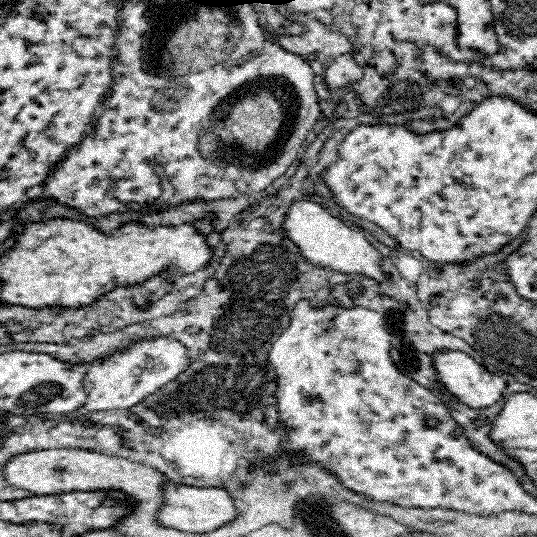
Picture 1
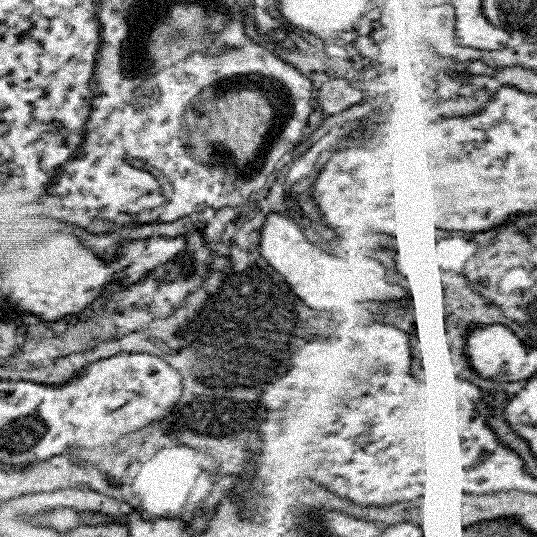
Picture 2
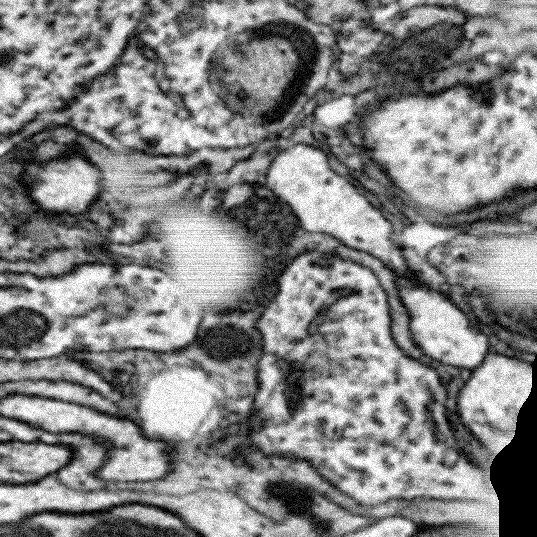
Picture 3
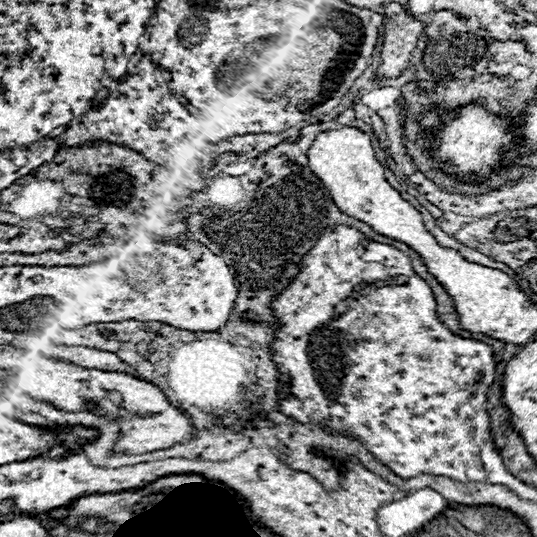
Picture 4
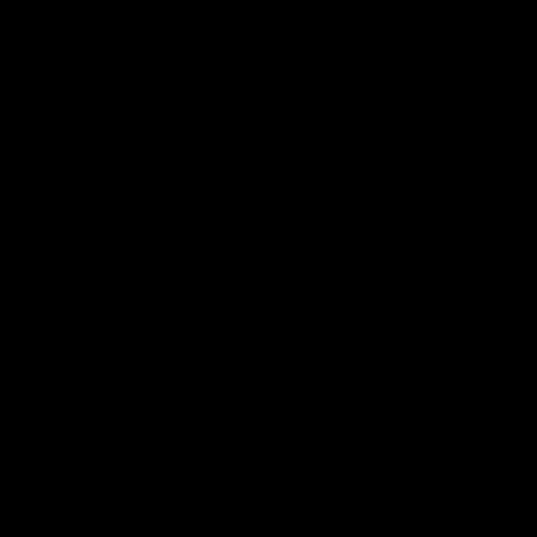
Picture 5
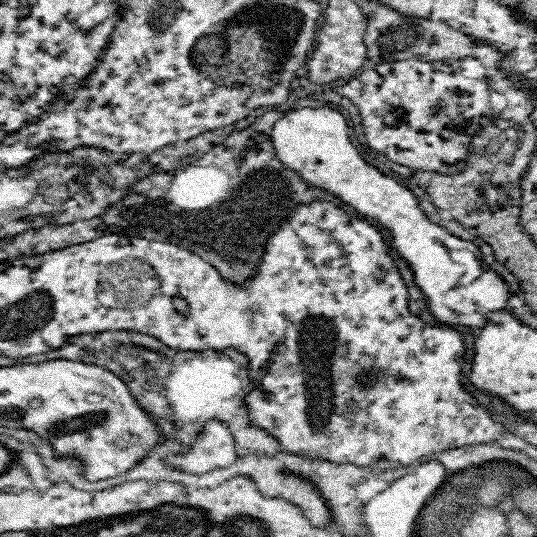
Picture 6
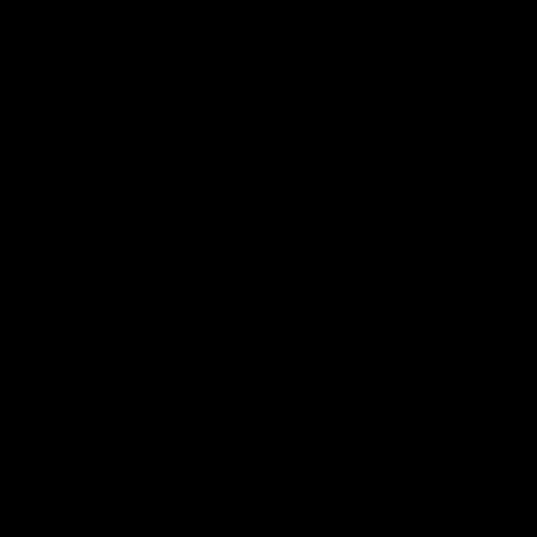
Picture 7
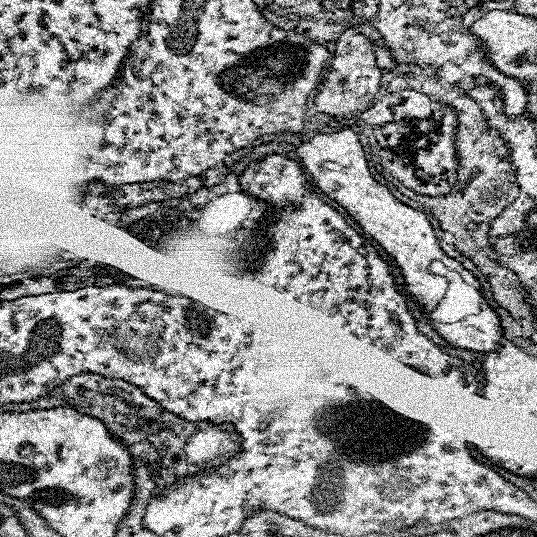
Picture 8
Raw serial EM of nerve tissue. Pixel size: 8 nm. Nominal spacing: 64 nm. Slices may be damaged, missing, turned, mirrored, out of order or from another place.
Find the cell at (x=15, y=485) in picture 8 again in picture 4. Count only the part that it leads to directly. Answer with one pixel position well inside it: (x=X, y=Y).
(x=150, y=423)

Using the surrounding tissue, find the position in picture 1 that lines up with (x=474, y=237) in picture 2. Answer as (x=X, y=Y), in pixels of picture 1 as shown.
(x=429, y=258)

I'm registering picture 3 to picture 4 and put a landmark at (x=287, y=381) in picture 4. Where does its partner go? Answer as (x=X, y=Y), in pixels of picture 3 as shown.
(x=255, y=412)

